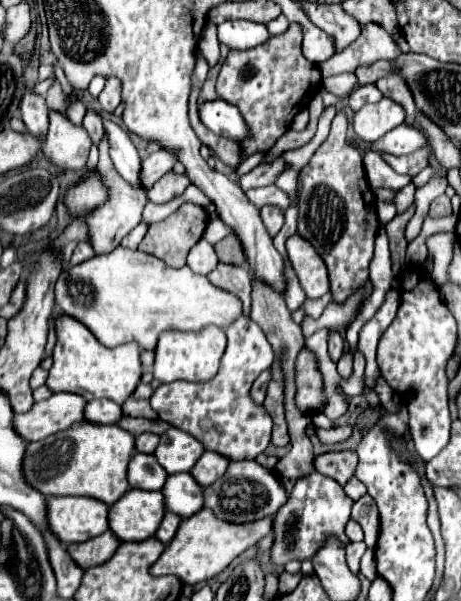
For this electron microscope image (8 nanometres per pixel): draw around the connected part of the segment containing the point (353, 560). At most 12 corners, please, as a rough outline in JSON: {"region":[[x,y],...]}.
{"region":[[365,541],[347,545],[347,565],[359,575]]}

